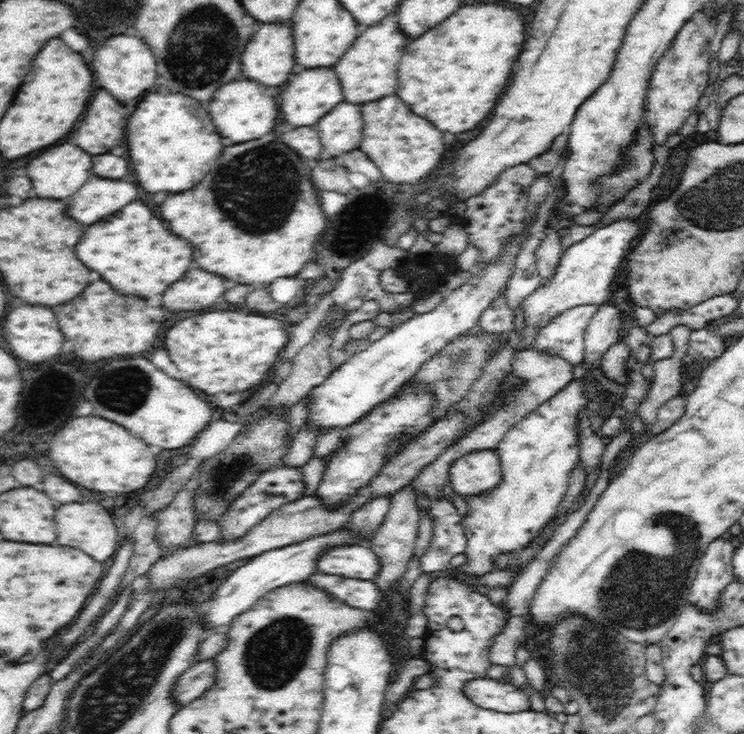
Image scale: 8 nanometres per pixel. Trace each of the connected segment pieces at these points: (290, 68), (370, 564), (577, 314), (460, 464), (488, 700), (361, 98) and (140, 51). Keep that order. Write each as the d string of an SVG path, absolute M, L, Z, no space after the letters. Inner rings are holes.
M262 24L260 30L248 40L248 46L242 54L242 72L246 78L252 78L266 86L280 86L284 84L290 74L294 72L294 39L290 24Z
M338 545L320 554L315 567L318 573L372 581L380 563L368 545Z
M584 304L576 308L568 308L560 316L556 316L548 326L538 330L532 350L560 356L569 364L576 366L584 359L584 339L586 328L599 305Z
M495 450L470 452L450 466L449 481L453 492L463 496L487 494L502 482L502 469Z
M487 677L468 680L464 686L468 699L480 707L500 713L517 713L531 710L528 694L512 683Z
M380 22L376 26L370 26L364 30L356 42L348 48L344 58L336 62L336 74L342 82L342 92L348 102L372 102L380 100L388 94L394 94L398 90L398 62L404 54L404 48L408 44L408 38L404 32L400 32L396 22Z
M114 36L106 40L96 52L92 60L92 70L98 78L98 84L118 100L130 100L140 96L144 90L150 90L156 80L156 59L152 49L142 38L134 36Z

